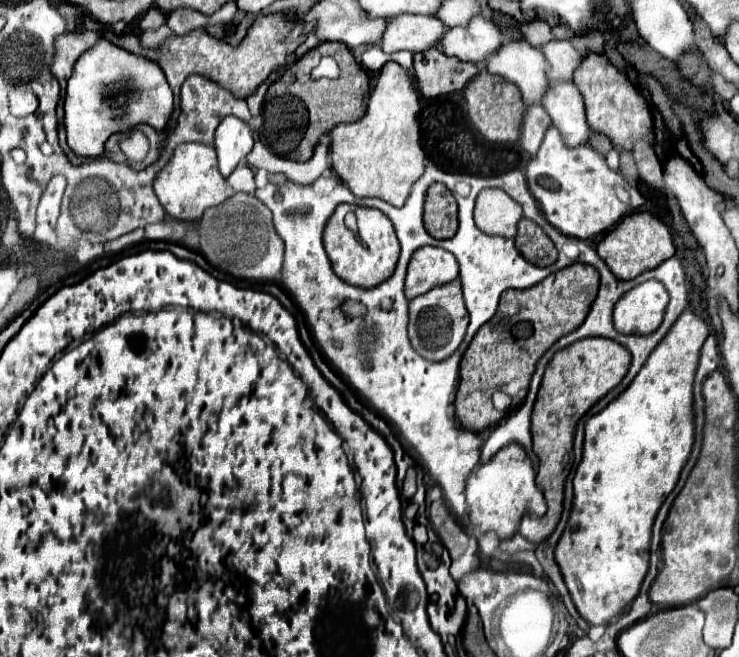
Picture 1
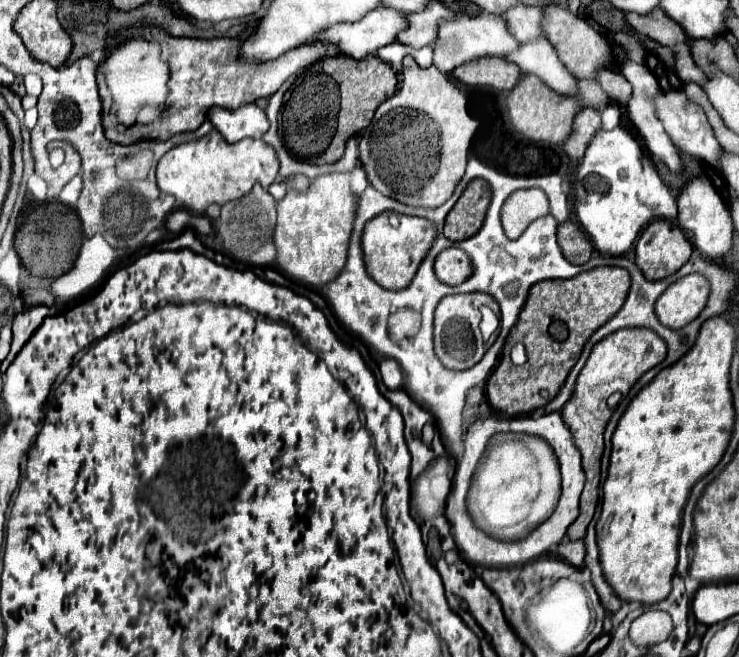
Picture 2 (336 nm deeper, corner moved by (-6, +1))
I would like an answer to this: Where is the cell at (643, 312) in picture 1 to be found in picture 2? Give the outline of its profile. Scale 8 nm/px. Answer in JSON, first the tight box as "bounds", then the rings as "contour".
{"bounds":[655,274,709,328],"contour":[[[689,274],[673,282],[655,302],[655,314],[667,328],[683,328],[703,310],[709,282],[701,274]]]}

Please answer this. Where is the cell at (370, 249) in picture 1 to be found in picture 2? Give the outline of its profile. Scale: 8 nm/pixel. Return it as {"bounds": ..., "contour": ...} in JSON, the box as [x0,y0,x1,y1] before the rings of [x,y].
{"bounds":[361,212,437,290],"contour":[[[383,212],[383,214],[377,214],[373,220],[369,220],[363,228],[363,236],[361,236],[361,242],[363,242],[363,262],[367,266],[367,274],[383,288],[387,290],[401,290],[405,288],[423,256],[427,254],[427,250],[431,248],[431,240],[437,236],[437,228],[429,222],[429,220],[423,220],[423,218],[417,218],[417,216],[403,216],[403,214],[393,214],[391,212]]]}

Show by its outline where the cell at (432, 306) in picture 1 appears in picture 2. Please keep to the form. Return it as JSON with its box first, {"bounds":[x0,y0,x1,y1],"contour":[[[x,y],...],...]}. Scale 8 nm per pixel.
{"bounds":[435,292,493,370],"contour":[[[473,292],[473,294],[457,294],[457,296],[447,296],[439,302],[437,310],[435,310],[435,354],[439,358],[439,362],[445,368],[451,370],[465,370],[475,366],[481,358],[483,352],[489,348],[479,332],[479,306],[491,306],[493,298],[483,294],[483,292]]]}

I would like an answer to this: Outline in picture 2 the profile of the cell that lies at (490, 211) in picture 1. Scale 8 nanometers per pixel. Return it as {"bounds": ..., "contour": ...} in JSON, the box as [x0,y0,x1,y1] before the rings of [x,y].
{"bounds":[501,188,549,238],"contour":[[[527,188],[513,192],[501,208],[501,224],[507,238],[519,238],[533,220],[547,216],[547,212],[549,204],[543,190]]]}

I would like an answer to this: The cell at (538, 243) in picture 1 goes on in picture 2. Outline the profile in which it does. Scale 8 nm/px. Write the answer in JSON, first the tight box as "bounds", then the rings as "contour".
{"bounds":[557,220,593,264],"contour":[[[571,220],[557,226],[557,242],[563,256],[571,264],[585,264],[593,254],[593,244],[589,242],[587,234]]]}

